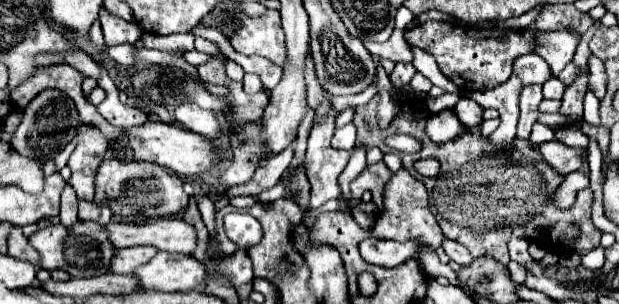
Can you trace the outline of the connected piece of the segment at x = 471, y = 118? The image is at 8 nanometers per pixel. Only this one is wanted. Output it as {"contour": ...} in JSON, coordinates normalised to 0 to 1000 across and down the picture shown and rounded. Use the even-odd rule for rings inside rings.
{"contour":[[[746,316],[740,329],[740,342],[733,349],[733,368],[743,388],[743,401],[750,414],[756,414],[756,421],[766,421],[766,414],[779,408],[779,368],[782,368],[782,355],[772,336],[766,336],[763,322]]]}

